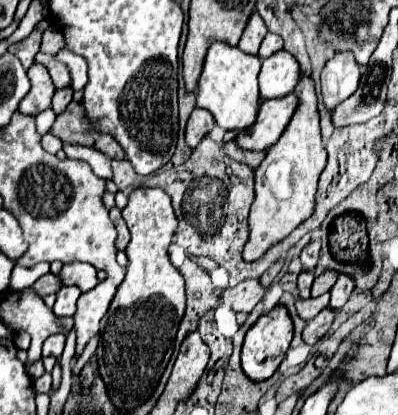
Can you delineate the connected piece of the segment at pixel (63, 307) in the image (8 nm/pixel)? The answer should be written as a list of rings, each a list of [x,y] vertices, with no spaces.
[[[62,287],[56,293],[56,303],[54,303],[54,315],[56,317],[72,317],[76,313],[76,301],[80,297],[80,291],[76,287]]]

